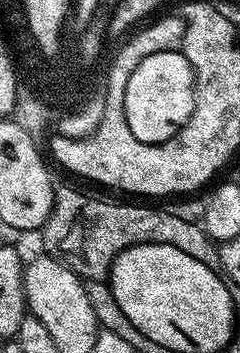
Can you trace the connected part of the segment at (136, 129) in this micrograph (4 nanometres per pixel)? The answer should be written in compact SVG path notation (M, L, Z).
M164 52L143 56L127 78L126 116L127 125L140 142L148 144L167 143L193 113L195 81L193 68L187 62L185 53Z

